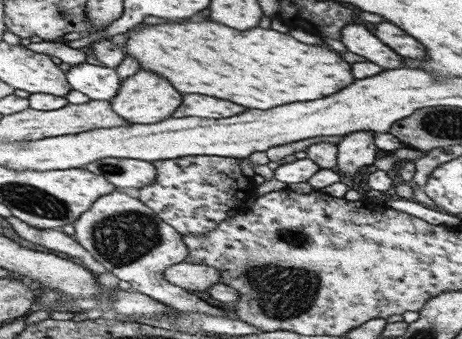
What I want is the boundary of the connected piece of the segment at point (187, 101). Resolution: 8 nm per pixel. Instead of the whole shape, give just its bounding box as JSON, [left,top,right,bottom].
[173,94,245,119]

